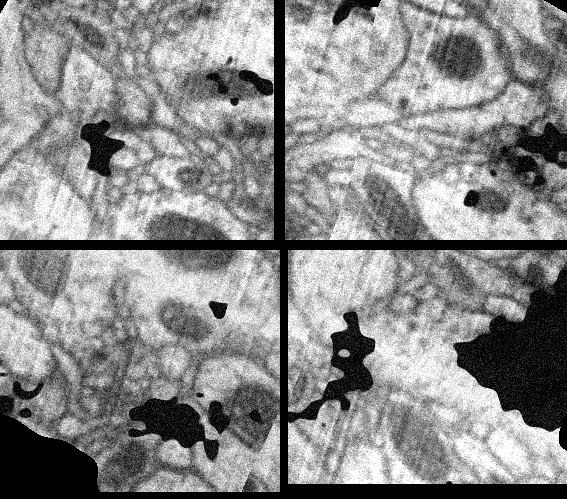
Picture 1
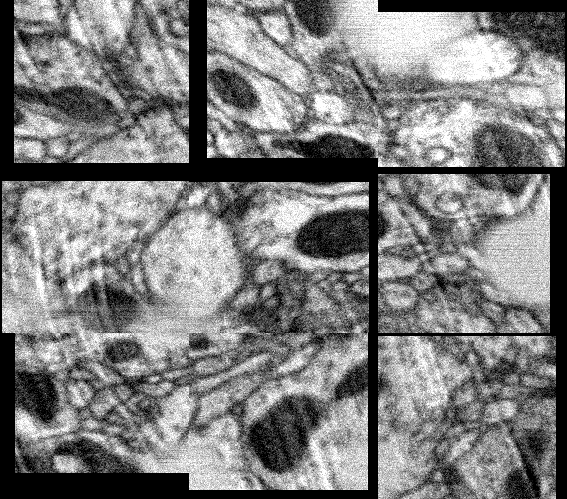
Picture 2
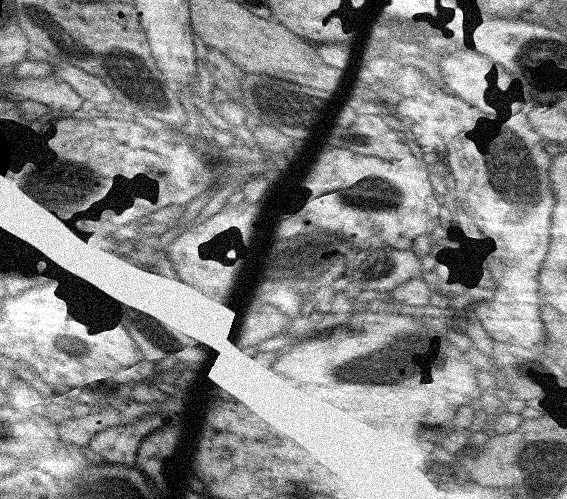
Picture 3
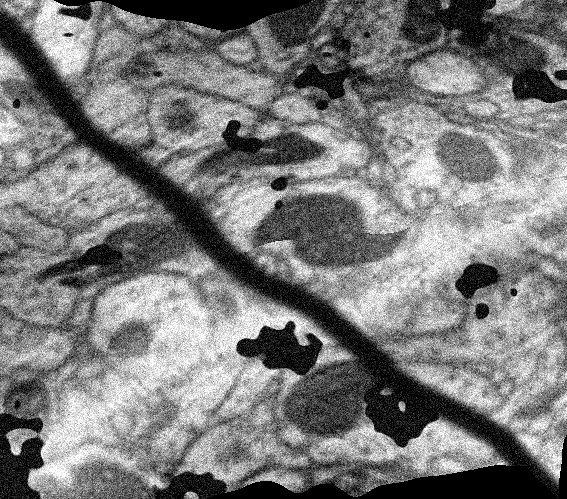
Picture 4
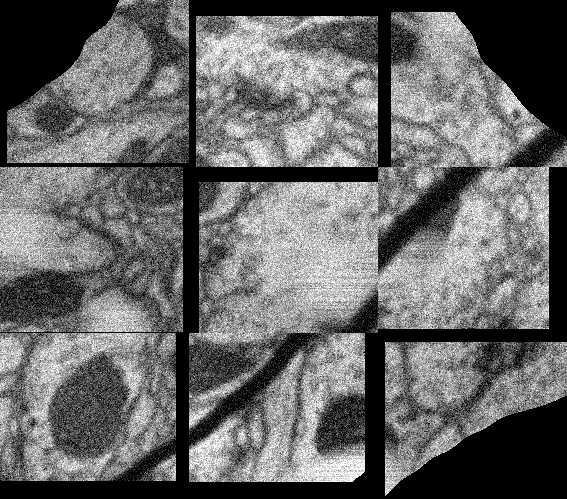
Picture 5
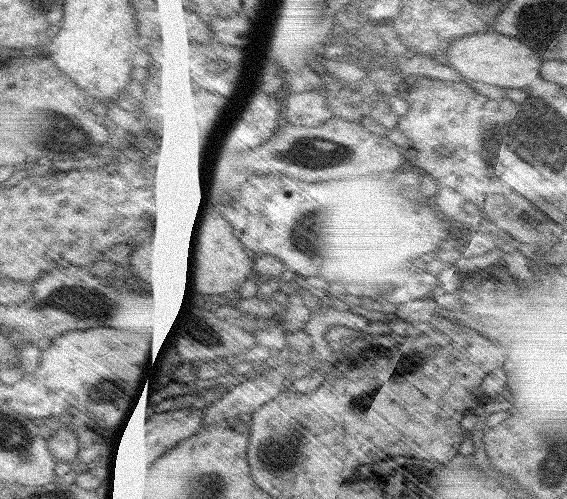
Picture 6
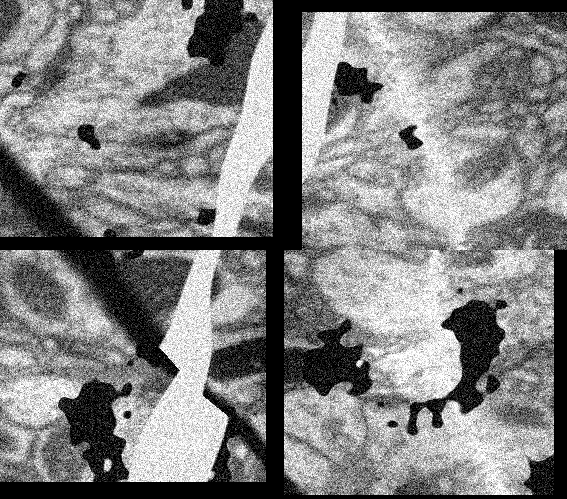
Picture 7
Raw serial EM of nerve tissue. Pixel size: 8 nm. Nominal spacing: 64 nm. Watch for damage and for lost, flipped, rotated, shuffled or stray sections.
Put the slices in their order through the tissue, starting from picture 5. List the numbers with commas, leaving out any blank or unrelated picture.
5, 3, 1, 6, 2, 4, 7

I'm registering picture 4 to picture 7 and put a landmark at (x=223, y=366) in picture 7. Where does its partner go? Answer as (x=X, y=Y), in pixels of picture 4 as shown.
(x=284, y=147)

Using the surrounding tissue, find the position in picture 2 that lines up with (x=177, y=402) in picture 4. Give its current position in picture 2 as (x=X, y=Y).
(x=166, y=405)

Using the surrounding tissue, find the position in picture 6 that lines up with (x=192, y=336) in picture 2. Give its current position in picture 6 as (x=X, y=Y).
(x=204, y=334)

